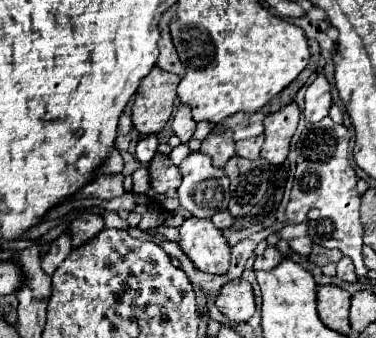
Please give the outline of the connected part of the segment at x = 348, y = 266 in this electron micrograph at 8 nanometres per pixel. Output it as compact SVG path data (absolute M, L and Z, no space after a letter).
M343 256L343 258L337 262L337 278L345 280L345 282L355 282L355 280L357 280L357 274L355 274L355 268L353 268L351 258Z

